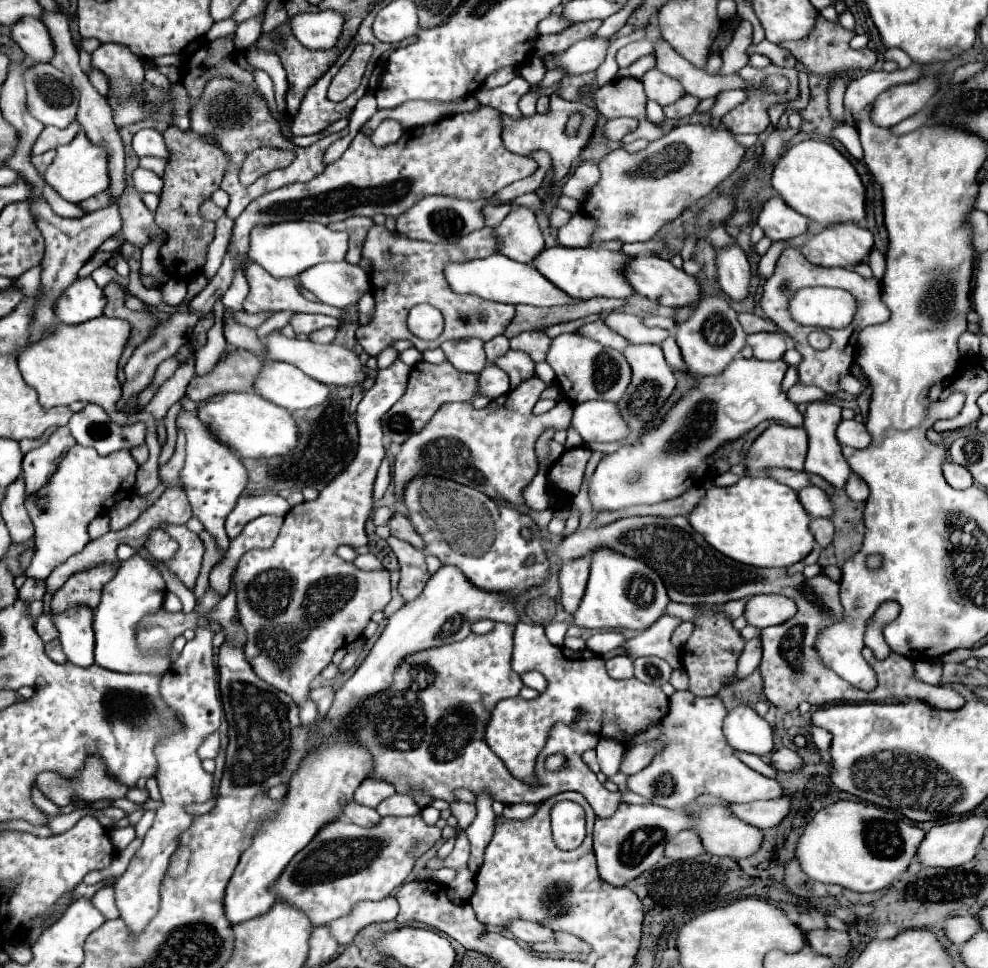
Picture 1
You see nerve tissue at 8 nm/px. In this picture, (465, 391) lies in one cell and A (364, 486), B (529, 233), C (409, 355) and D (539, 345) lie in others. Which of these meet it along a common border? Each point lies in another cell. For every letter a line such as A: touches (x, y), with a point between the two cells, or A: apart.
A: touches (396, 401)
B: apart
C: touches (417, 363)
D: apart

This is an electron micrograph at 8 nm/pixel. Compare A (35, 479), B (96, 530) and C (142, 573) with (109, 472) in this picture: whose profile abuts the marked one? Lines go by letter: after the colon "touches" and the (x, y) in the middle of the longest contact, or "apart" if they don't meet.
A: touches (52, 473)
B: touches (91, 521)
C: apart

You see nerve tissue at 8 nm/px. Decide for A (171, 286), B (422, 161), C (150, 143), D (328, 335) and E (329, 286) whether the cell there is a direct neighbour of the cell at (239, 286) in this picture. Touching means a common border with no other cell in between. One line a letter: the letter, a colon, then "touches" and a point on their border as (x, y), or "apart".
A: apart
B: touches (231, 282)
C: apart
D: apart
E: apart

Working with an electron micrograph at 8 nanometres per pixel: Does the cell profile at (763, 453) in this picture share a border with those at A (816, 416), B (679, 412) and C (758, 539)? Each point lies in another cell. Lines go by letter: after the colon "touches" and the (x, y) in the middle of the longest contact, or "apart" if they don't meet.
A: touches (807, 447)
B: touches (788, 424)
C: touches (755, 474)

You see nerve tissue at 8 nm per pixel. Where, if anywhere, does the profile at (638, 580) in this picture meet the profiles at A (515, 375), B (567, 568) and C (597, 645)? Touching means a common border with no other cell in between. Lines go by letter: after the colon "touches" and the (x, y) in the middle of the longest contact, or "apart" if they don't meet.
A: apart
B: touches (586, 584)
C: touches (608, 629)

